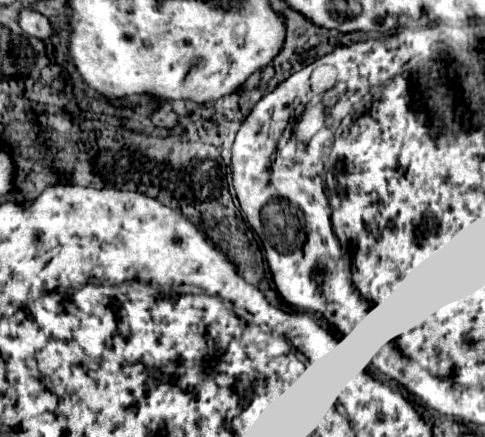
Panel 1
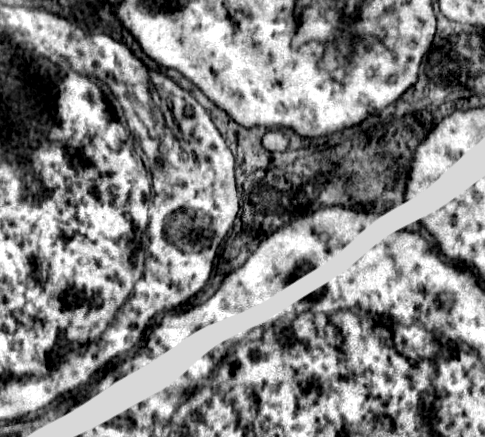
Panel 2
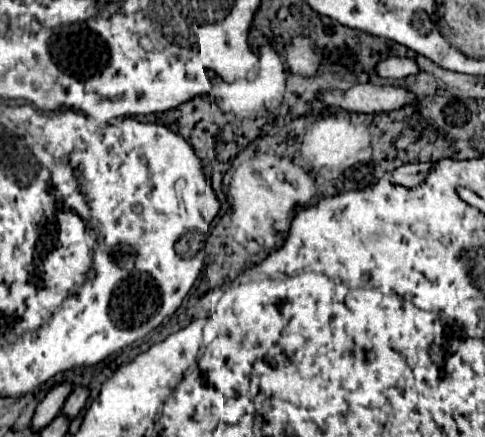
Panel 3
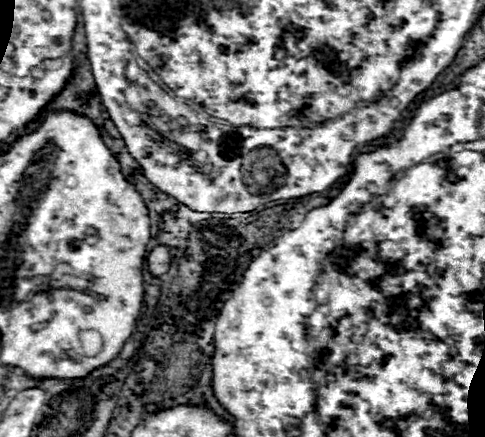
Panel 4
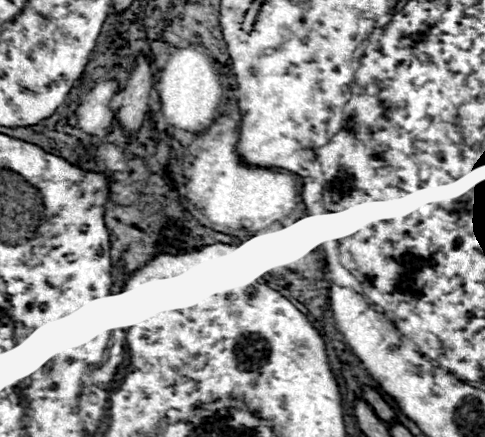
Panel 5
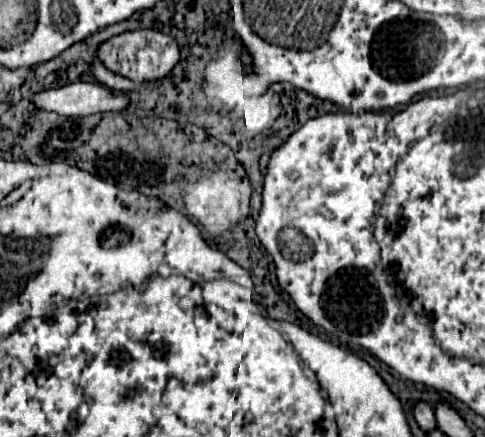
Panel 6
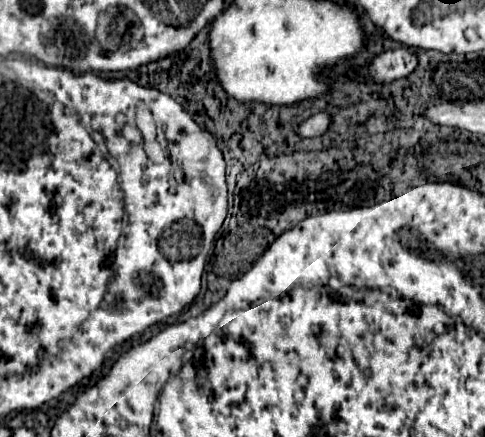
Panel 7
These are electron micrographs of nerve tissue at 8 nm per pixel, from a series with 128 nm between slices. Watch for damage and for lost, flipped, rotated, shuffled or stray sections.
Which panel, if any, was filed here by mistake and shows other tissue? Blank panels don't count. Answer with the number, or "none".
none

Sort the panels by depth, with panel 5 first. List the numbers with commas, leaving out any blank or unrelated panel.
5, 3, 6, 7, 1, 4, 2

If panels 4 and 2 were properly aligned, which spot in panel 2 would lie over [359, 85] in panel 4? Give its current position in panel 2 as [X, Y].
[89, 309]

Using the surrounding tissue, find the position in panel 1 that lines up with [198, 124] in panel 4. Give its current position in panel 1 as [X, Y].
[313, 142]

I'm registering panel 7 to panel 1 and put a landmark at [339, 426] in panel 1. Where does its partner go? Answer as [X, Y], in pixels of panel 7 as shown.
[168, 403]

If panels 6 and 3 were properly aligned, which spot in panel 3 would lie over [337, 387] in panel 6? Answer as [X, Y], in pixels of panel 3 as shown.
[148, 387]

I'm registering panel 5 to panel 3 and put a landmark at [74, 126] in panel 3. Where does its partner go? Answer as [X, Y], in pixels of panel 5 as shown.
[118, 383]

